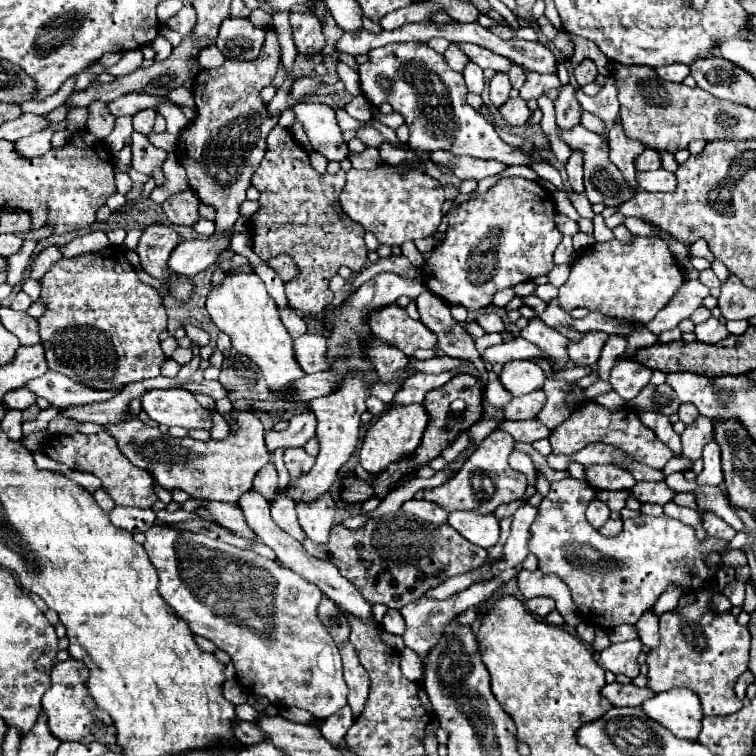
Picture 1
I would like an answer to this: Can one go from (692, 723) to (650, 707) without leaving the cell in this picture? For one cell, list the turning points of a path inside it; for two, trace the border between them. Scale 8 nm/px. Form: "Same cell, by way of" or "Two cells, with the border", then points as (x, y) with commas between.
Same cell, by way of (671, 717)

